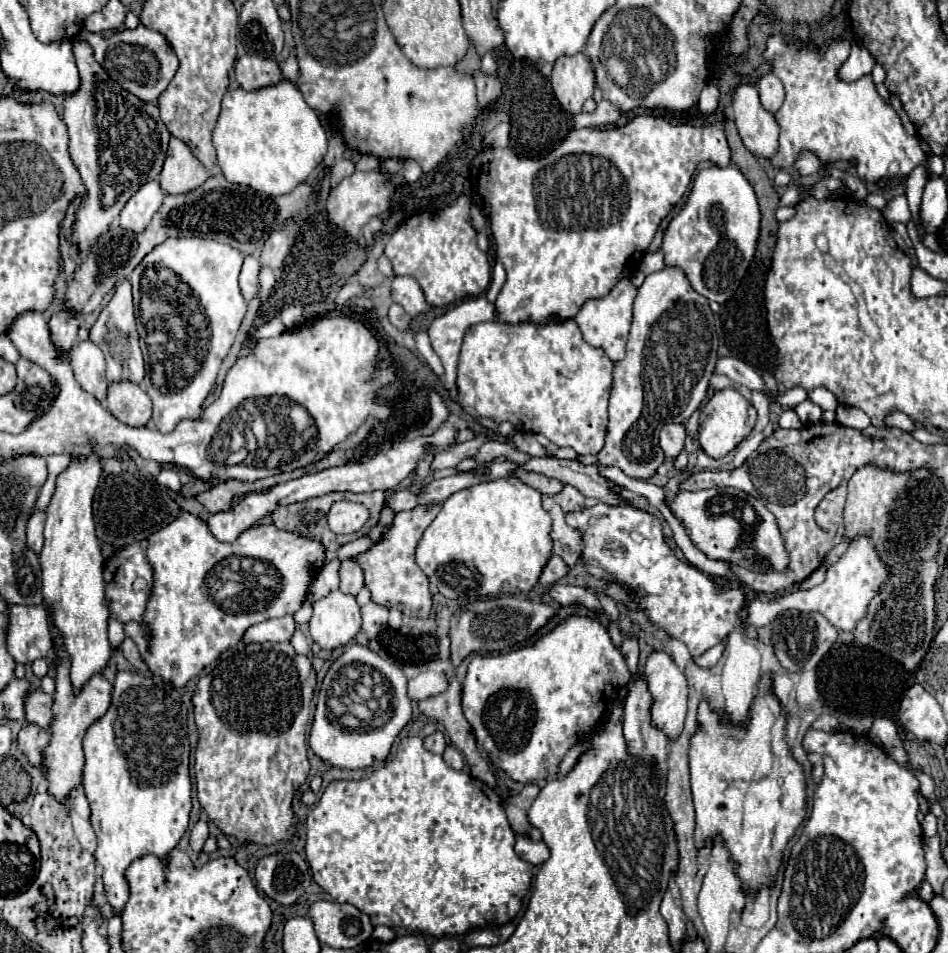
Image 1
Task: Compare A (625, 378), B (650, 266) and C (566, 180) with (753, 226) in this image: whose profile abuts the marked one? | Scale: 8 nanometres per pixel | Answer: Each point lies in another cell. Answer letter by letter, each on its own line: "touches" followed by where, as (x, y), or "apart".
A: touches (688, 281)
B: touches (663, 258)
C: touches (722, 165)

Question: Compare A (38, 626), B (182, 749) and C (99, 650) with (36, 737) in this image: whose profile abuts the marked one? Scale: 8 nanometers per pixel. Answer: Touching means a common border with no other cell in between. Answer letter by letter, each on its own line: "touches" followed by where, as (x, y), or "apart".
A: apart
B: apart
C: apart

